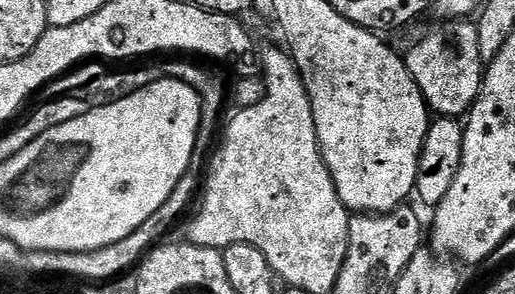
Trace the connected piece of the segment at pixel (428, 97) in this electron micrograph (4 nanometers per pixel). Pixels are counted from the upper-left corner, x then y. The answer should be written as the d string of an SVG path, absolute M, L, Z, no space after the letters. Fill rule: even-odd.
M448 19L436 23L432 30L406 53L410 75L418 83L424 102L433 114L463 118L471 110L480 93L480 83L486 68L478 51L478 31L468 19Z

